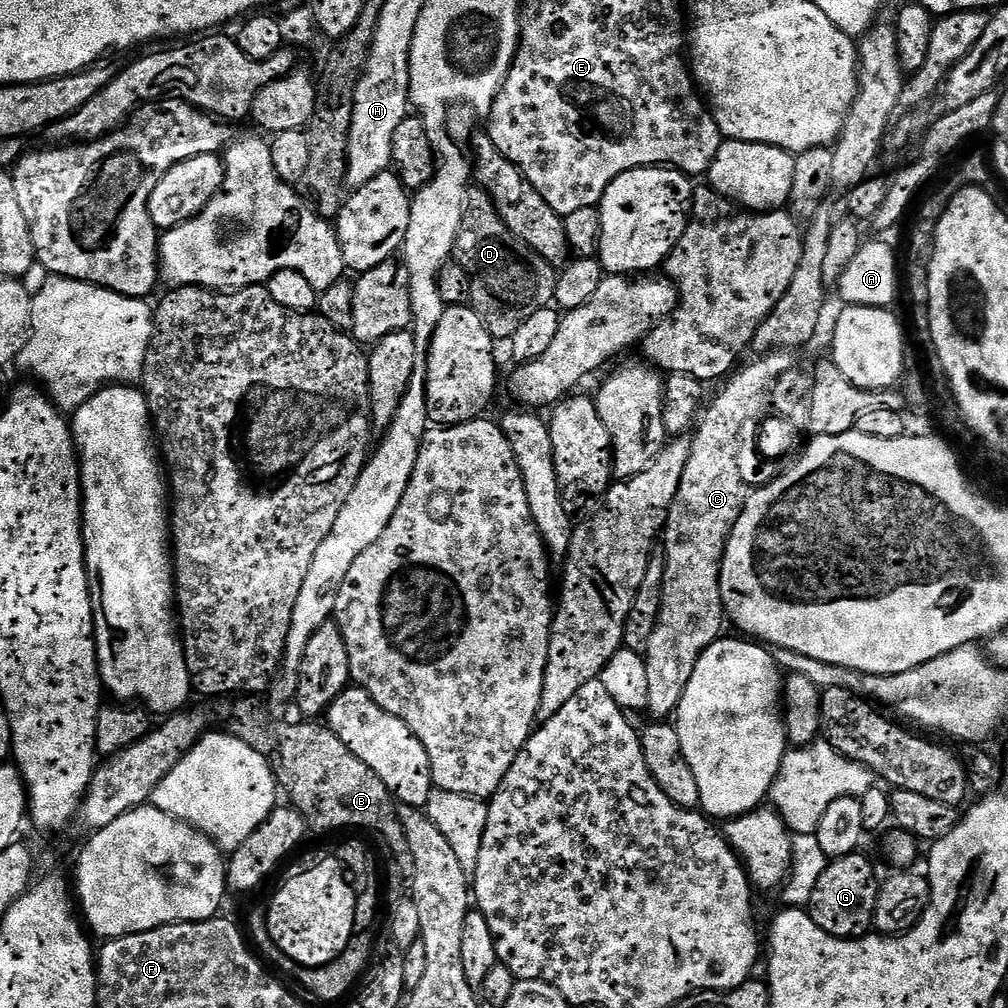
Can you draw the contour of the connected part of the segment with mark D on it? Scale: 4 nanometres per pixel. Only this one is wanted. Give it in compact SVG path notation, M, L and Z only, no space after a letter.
M479 186L469 187L464 197L454 260L470 278L471 307L497 341L507 341L530 314L555 301L557 269L509 230L492 199Z

